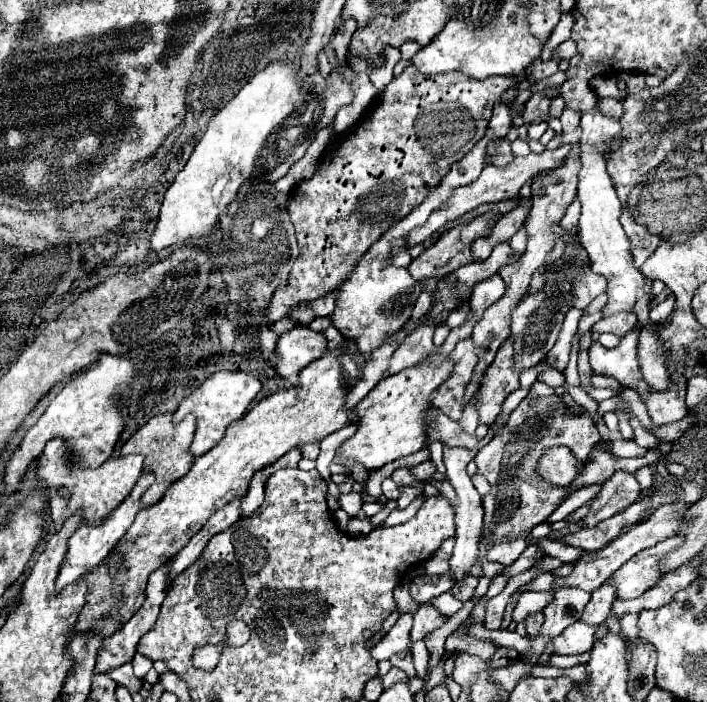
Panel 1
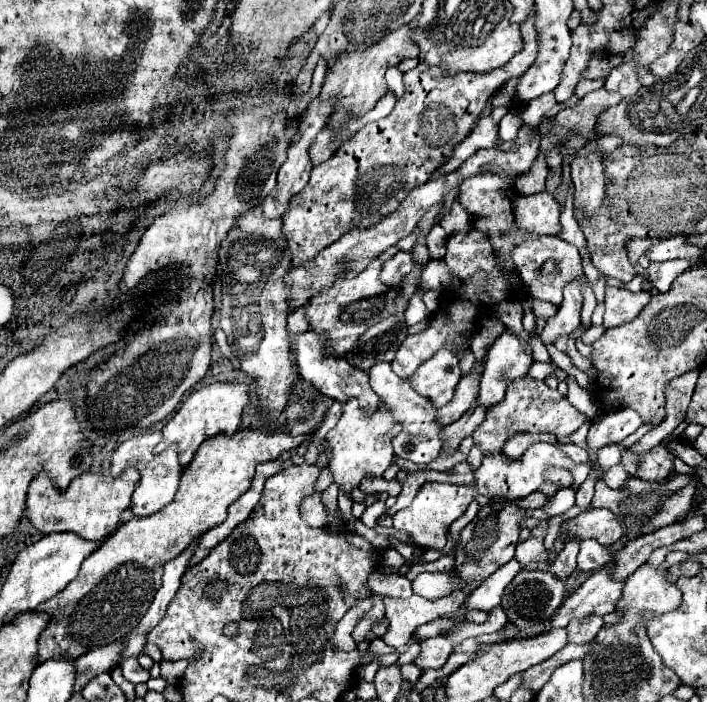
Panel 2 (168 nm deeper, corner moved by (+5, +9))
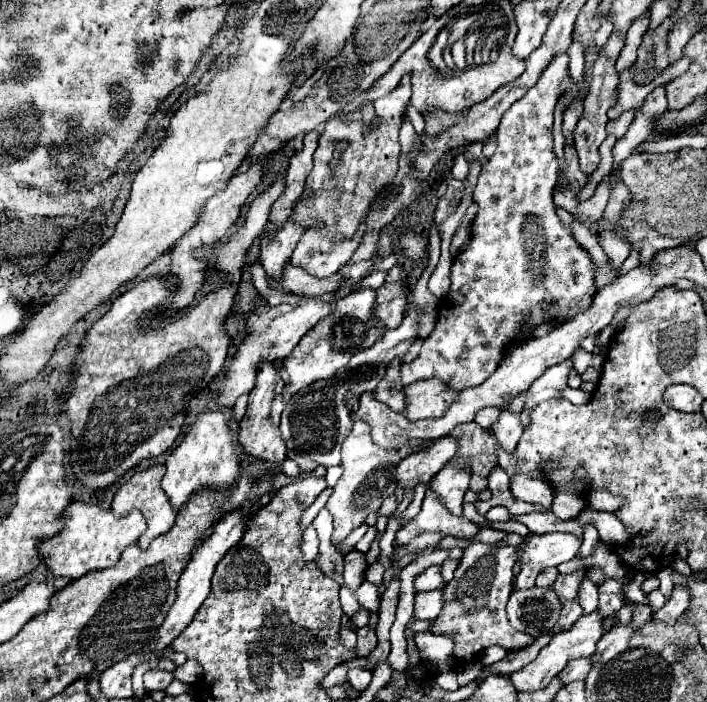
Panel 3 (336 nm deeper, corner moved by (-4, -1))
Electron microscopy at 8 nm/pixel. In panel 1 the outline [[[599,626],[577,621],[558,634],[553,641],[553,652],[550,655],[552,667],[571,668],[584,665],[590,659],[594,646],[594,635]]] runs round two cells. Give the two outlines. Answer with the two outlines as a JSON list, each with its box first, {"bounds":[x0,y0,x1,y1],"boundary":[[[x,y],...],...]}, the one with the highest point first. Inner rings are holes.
[{"bounds":[551,621,599,656],"boundary":[[[577,621],[558,634],[553,641],[551,655],[572,656],[590,653],[594,646],[594,635],[599,626]]]},{"bounds":[550,653,590,668],"boundary":[[[590,653],[572,656],[550,655],[550,664],[552,667],[571,668],[576,665],[584,665],[590,659]]]}]

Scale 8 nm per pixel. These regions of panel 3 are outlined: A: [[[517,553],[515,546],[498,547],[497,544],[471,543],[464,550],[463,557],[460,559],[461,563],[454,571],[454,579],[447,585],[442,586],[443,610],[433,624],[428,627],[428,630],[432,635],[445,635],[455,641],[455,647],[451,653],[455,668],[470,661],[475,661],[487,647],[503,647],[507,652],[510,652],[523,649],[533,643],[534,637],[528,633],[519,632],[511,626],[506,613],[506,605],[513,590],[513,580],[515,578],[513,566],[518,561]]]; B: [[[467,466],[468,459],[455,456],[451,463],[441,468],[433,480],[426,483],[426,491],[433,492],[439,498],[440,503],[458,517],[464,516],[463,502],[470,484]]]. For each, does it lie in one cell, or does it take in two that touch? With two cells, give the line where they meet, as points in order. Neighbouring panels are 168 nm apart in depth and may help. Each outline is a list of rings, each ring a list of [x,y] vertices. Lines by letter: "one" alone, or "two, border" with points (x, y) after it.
A: one
B: one

